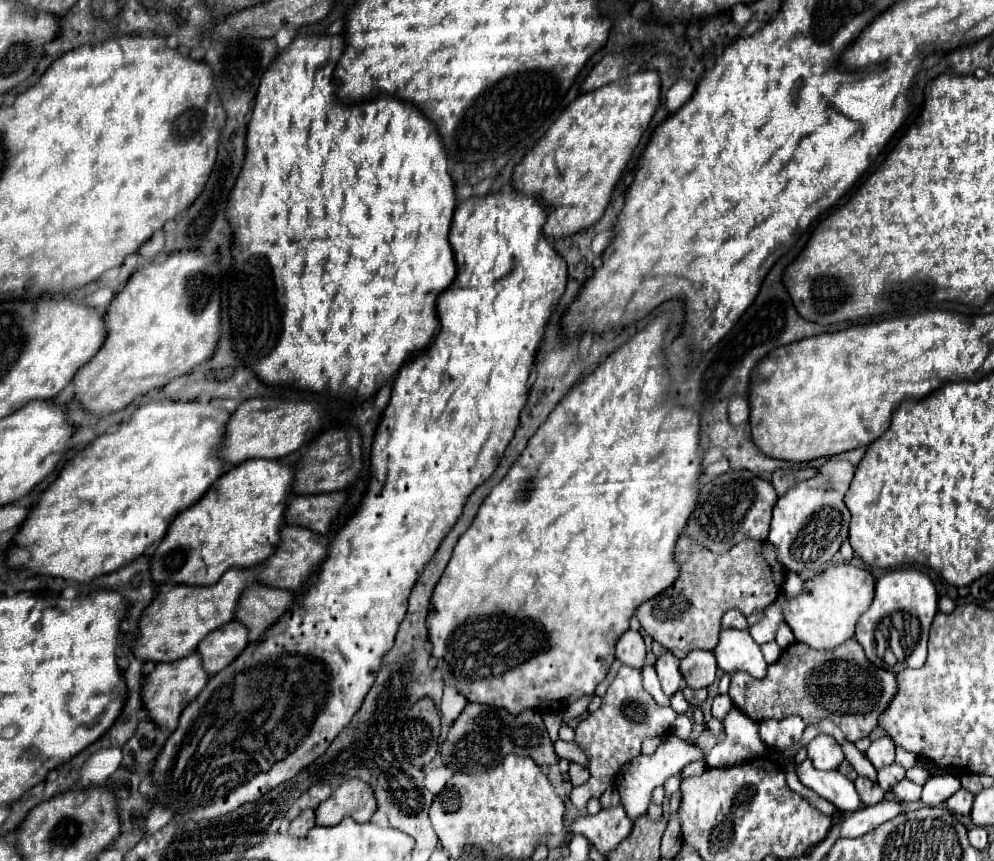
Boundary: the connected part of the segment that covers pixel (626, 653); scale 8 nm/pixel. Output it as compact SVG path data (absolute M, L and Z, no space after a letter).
M627 631L619 641L617 641L617 659L623 663L623 665L631 665L631 667L637 667L641 669L643 663L645 663L645 643L643 643L643 637L639 631Z

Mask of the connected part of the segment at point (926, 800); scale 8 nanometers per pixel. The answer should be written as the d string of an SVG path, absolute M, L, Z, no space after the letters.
M935 775L935 777L929 777L927 783L923 785L921 801L923 805L939 805L939 803L945 803L959 789L961 789L961 783L955 775Z

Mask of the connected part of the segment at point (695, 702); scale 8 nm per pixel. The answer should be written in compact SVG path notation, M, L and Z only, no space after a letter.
M685 687L685 689L683 689L683 695L685 695L685 699L687 699L689 705L699 707L699 705L707 699L707 689L699 689L699 691L695 691L695 689Z

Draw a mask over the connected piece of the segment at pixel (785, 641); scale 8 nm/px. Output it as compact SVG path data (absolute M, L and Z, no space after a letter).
M781 623L781 627L777 627L775 641L779 643L779 647L783 647L783 649L795 641L795 637L793 637L793 631L789 629L789 625L787 625L787 623Z

